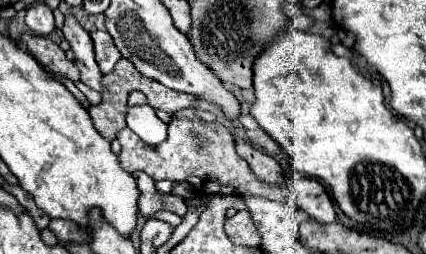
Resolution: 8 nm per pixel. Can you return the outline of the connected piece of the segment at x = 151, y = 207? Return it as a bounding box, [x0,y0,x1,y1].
[132,171,187,217]

